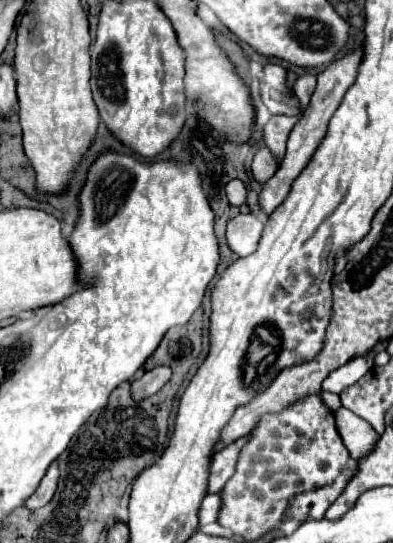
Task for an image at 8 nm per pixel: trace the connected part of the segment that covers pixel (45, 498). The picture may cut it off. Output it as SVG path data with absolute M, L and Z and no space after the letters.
M54 461L54 463L48 467L46 475L42 477L38 489L26 499L26 507L28 507L28 509L38 509L38 507L46 505L46 503L54 497L56 483L58 483L58 465L56 465L56 461Z

